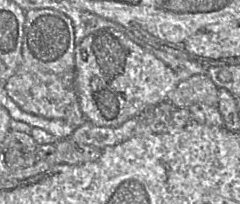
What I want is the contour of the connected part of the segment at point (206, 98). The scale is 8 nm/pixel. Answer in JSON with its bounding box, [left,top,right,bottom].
[166,74,219,107]

